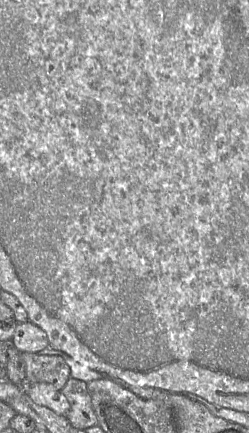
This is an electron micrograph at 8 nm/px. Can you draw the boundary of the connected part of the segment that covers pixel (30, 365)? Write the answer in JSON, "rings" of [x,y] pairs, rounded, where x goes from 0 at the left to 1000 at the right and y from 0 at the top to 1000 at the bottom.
{"rings":[[[84,815],[100,843],[100,887],[193,885],[245,903],[281,868],[265,836],[225,820]]]}

